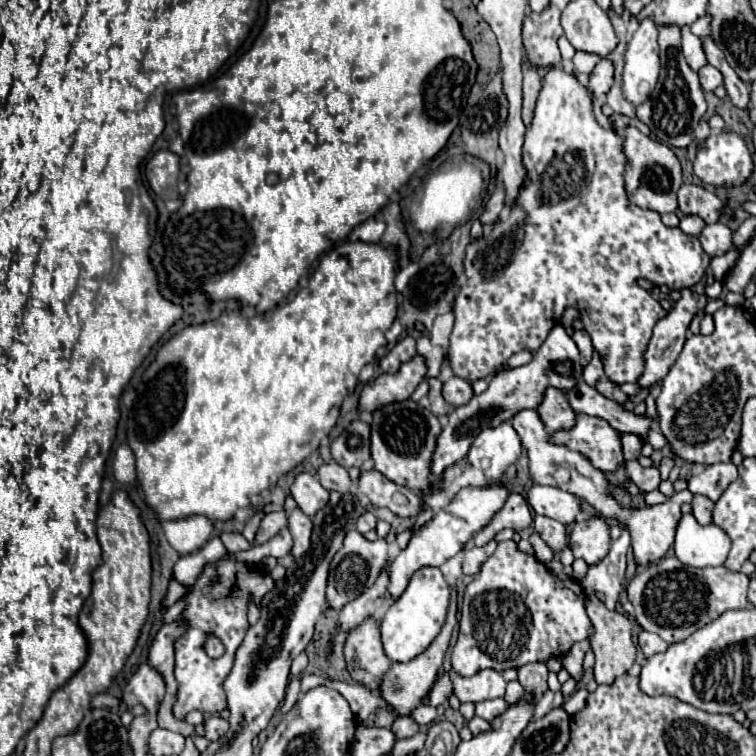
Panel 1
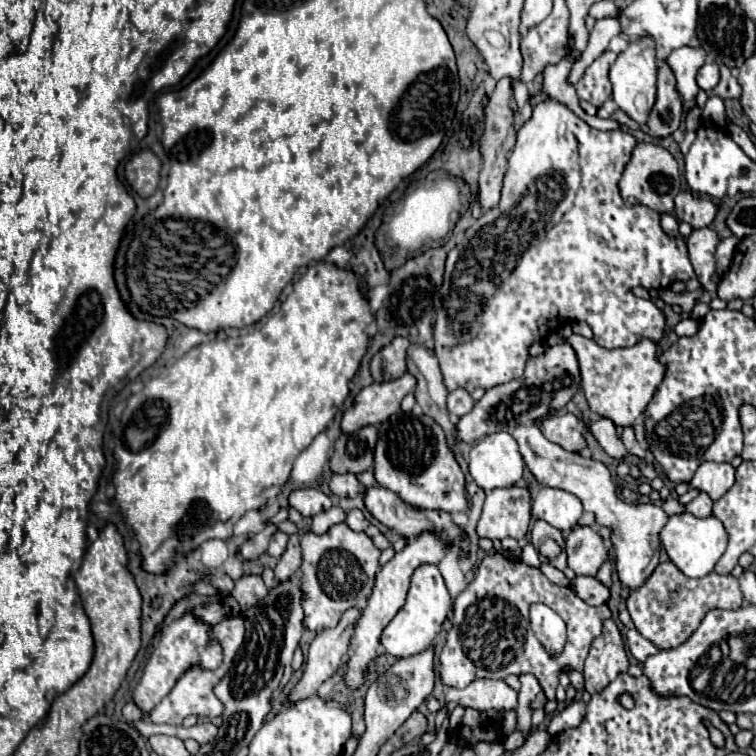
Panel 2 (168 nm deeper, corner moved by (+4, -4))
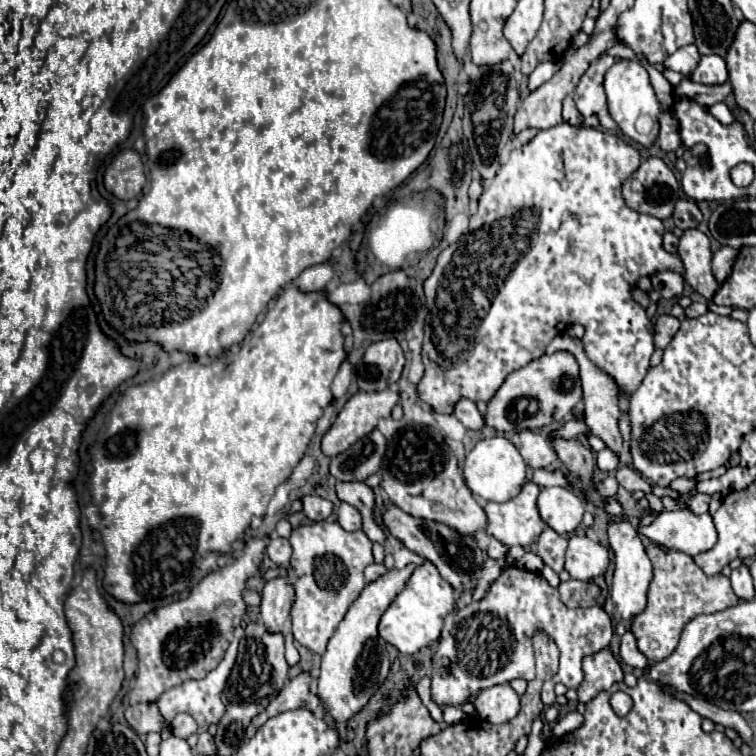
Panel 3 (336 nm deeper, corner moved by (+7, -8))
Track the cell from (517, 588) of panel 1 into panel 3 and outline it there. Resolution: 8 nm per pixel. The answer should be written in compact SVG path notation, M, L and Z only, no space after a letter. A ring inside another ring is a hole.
M508 566L500 574L498 580L492 582L488 594L480 602L470 602L466 608L454 612L454 626L450 630L448 638L442 638L438 644L438 652L432 658L432 700L438 706L462 706L468 702L470 694L476 690L492 688L496 684L510 684L514 678L524 678L532 680L534 678L534 654L532 654L532 632L534 630L544 630L548 634L558 650L560 650L560 670L554 674L550 682L544 682L542 690L542 702L546 706L554 704L554 686L562 682L566 688L578 688L580 682L584 680L582 672L582 658L590 656L602 648L608 648L612 640L612 620L600 606L590 606L590 608L568 608L560 602L558 590L552 588L542 574L528 572L518 566Z

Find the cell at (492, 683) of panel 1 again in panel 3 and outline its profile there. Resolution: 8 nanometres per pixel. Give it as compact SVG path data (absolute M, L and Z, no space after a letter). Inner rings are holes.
M500 684L482 690L474 706L480 718L488 720L490 724L504 724L518 714L520 698L510 684Z

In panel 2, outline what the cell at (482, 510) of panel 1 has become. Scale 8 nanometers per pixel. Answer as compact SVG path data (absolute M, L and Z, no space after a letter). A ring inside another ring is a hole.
M421 532L415 542L407 542L405 548L401 552L397 552L393 556L393 560L389 560L377 574L377 580L375 580L375 588L373 588L373 594L367 602L367 606L363 608L363 614L355 626L355 634L353 634L353 646L355 646L355 654L349 658L349 672L345 676L347 684L351 688L357 688L363 684L363 678L365 678L365 670L367 670L367 664L377 656L377 648L379 648L379 636L383 632L383 628L395 618L395 614L401 610L401 606L405 604L405 596L407 596L407 590L409 590L409 580L411 580L411 574L415 568L419 568L421 564L439 564L445 554L447 554L447 544L435 534L435 532Z

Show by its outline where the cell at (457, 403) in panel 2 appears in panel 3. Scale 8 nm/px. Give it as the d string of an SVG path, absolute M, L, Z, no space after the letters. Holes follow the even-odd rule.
M462 398L454 408L454 416L470 430L482 430L484 428L484 416L480 414L480 410L476 408L476 404L472 400Z

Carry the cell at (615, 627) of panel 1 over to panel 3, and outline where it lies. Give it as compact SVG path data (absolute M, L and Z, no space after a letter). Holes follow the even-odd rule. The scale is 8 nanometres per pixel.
M604 648L588 658L584 658L584 682L578 688L578 700L590 702L602 690L608 690L614 682L622 680L622 668L612 656L610 648Z

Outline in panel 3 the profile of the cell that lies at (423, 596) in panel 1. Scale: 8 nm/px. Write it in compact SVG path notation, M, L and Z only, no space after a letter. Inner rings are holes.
M424 560L424 564L414 568L402 592L394 598L390 608L384 612L380 620L380 628L378 628L380 636L388 644L396 646L400 652L414 654L420 648L430 646L434 640L438 640L440 630L444 626L444 616L450 614L452 608L454 608L452 586L430 560Z

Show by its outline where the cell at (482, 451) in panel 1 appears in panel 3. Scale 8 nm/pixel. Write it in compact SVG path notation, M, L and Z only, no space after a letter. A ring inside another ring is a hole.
M504 436L484 438L484 440L476 442L472 452L466 456L464 480L476 496L480 496L488 502L490 500L492 502L508 502L516 494L520 494L520 490L526 482L526 462L518 454L518 450L512 446L512 442L506 440Z

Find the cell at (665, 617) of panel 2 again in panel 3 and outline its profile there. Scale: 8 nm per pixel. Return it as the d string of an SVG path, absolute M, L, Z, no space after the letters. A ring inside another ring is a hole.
M644 542L644 552L654 566L654 578L648 590L648 604L642 614L632 620L632 634L636 636L638 650L648 662L660 662L678 646L682 628L698 614L714 614L724 608L736 606L738 596L734 594L730 580L722 574L706 576L696 562L676 548L664 548L654 542Z

